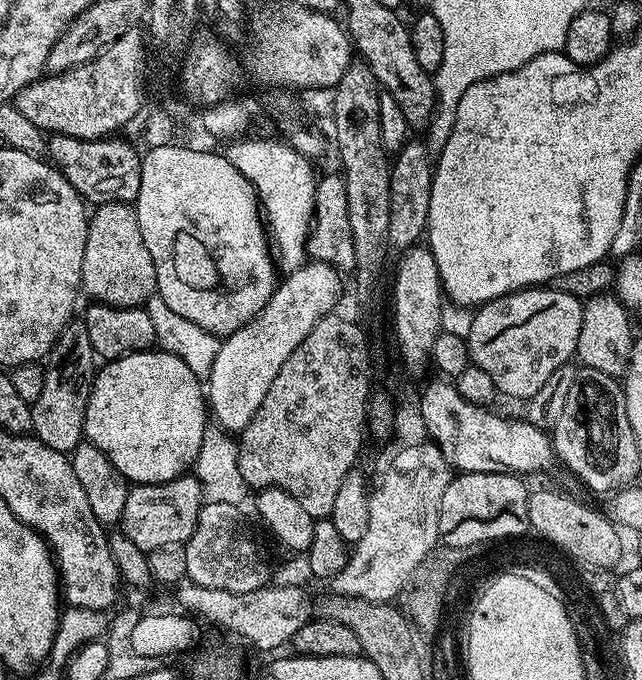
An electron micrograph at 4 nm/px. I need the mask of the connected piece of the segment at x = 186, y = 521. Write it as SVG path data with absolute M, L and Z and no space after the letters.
M185 474L161 484L138 484L128 489L126 504L122 510L119 527L124 536L147 554L162 546L183 546L194 534L200 508L205 503L202 486L195 475Z

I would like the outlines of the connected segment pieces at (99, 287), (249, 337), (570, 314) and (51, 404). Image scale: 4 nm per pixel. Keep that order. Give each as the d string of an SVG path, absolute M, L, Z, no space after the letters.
M102 204L91 213L86 234L86 254L82 254L80 286L85 297L92 296L88 298L119 308L147 305L149 298L157 295L154 258L150 258L150 250L146 250L146 242L142 242L142 230L132 204Z
M312 260L291 269L287 275L277 283L270 302L262 306L258 315L221 339L218 356L206 378L206 403L211 419L229 434L243 432L258 406L262 406L262 398L266 398L270 382L278 378L278 370L282 370L286 358L302 346L306 334L340 300L341 273L331 264Z
M537 286L487 300L474 313L473 325L467 336L471 363L486 370L486 374L494 378L494 386L501 397L513 396L520 402L527 402L534 394L538 394L538 390L544 385L546 378L554 374L554 370L575 357L578 333L582 330L584 306L574 294L566 294L554 286Z
M73 318L58 334L52 351L46 357L44 368L44 381L42 382L42 394L32 403L32 431L31 435L41 440L50 450L58 450L65 454L71 454L84 440L84 419L86 418L86 406L90 398L92 384L96 381L98 371L98 357L90 346L90 334L86 334L86 326L83 319Z

